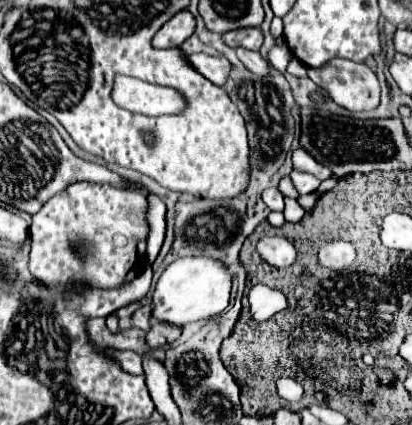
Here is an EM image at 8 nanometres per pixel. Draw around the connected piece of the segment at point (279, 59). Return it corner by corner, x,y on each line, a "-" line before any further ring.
274,45
274,47
268,51
268,55
266,55
266,59
270,61
270,65
272,65
274,69
278,69
280,73
286,71
286,65
288,65
290,57
292,57
292,55
290,55
288,47
280,47
280,45

